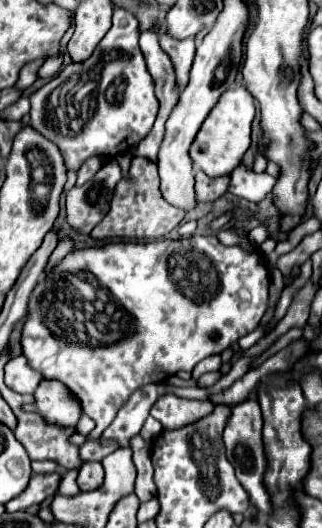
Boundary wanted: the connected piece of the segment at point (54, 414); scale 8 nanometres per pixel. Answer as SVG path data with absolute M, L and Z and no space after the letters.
M48 379L40 385L34 397L36 397L36 413L48 417L48 421L52 423L76 427L82 411L80 411L80 403L70 399L70 389L66 385Z

